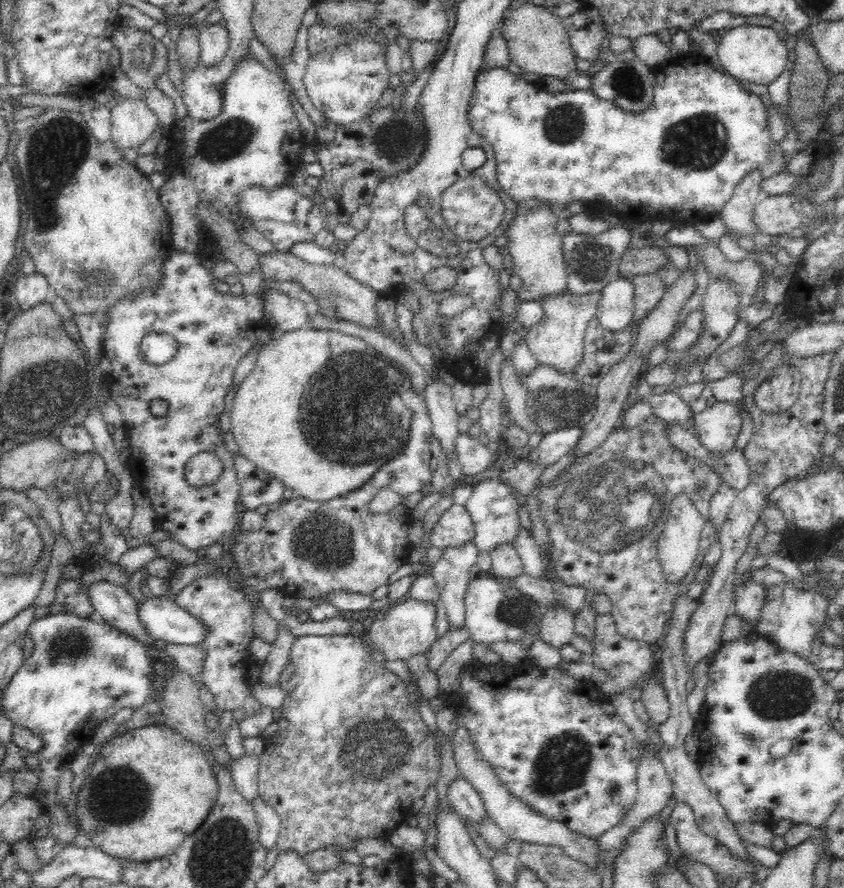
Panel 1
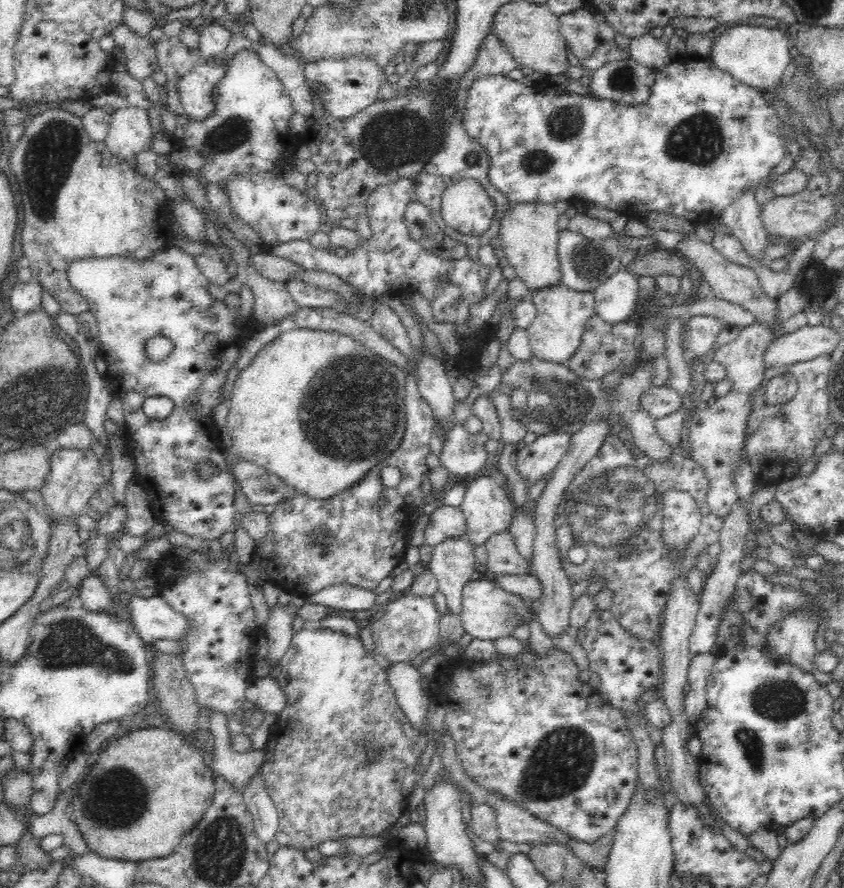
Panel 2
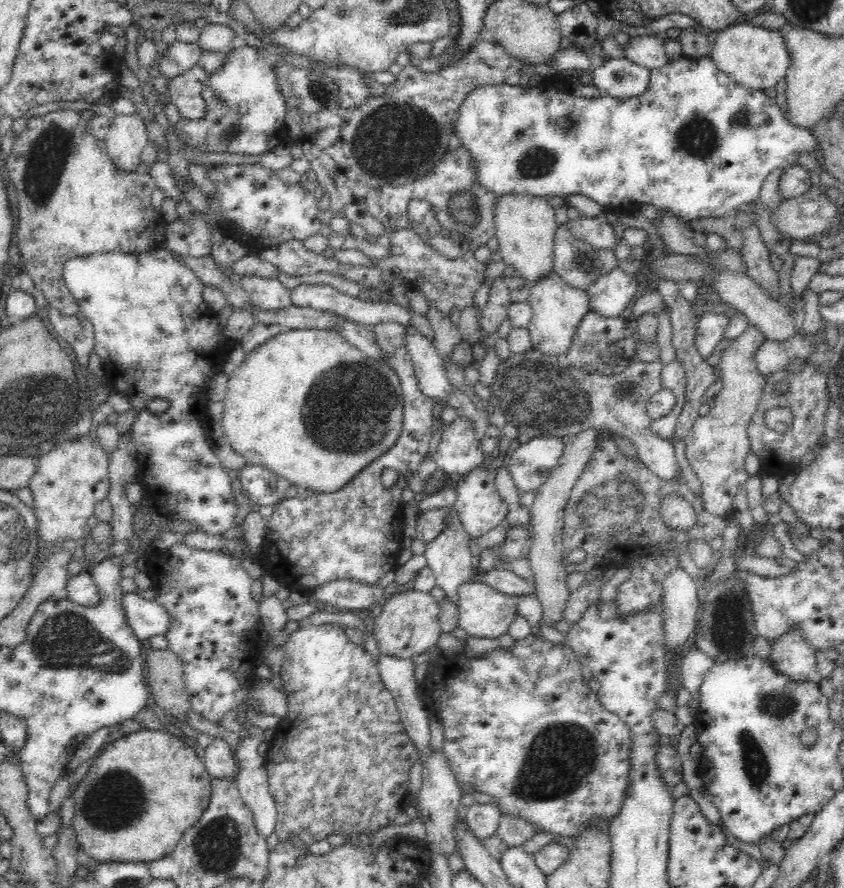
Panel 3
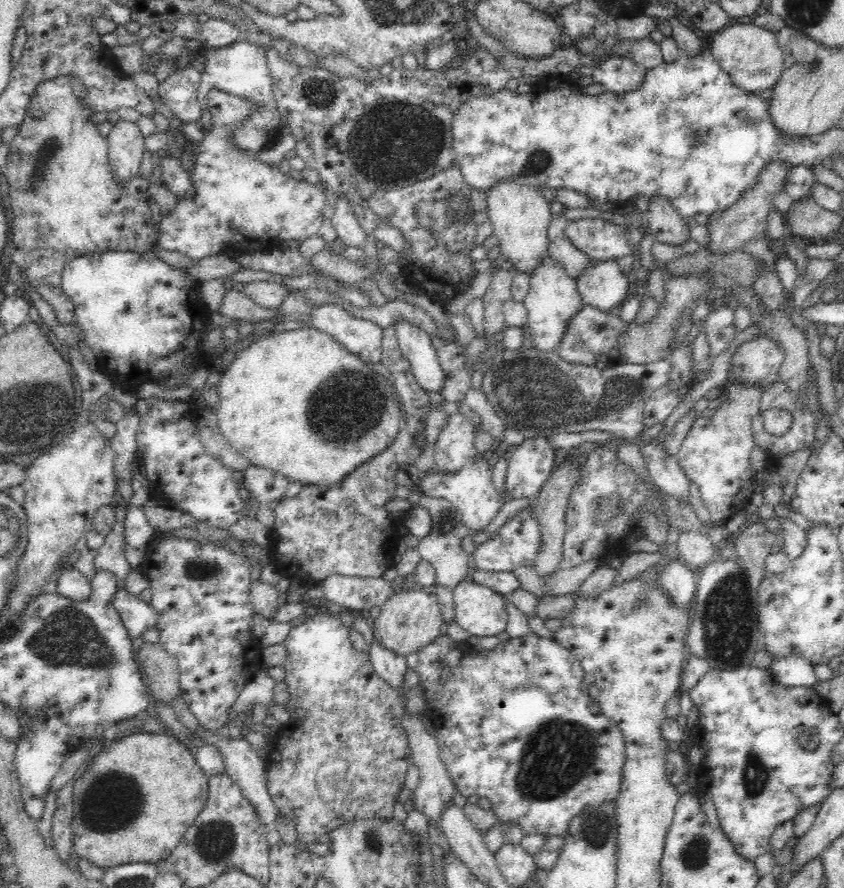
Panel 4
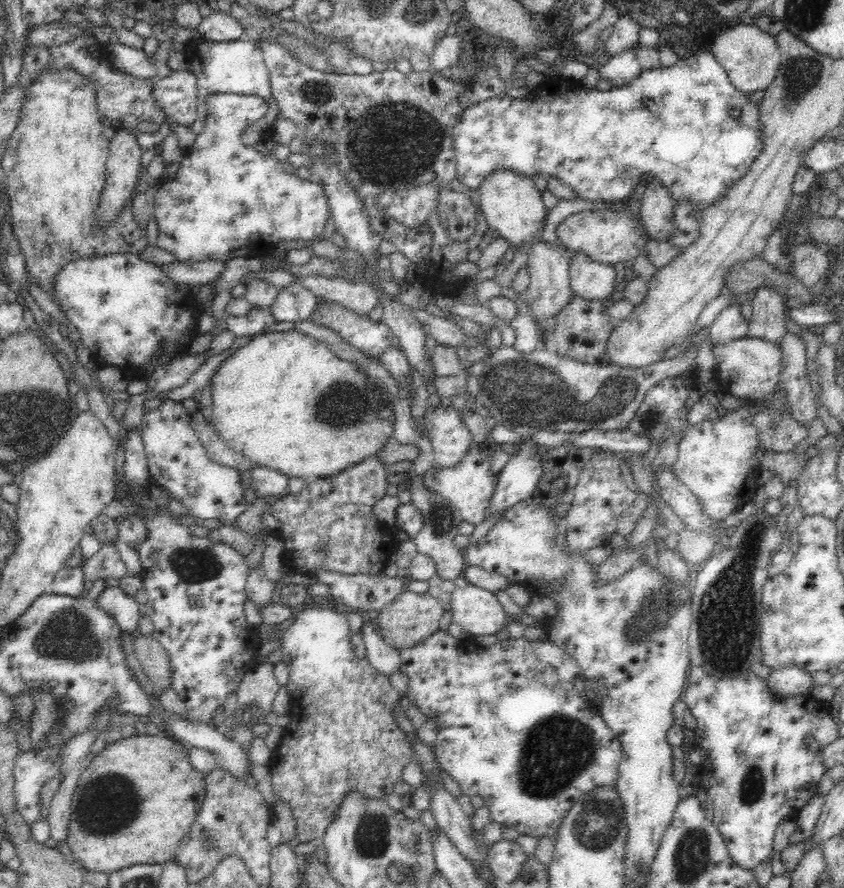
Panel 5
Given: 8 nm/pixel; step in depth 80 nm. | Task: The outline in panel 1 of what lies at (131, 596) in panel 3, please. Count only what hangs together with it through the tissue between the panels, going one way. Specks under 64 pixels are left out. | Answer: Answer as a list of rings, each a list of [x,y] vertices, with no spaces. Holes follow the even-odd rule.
[[[152,594],[137,602],[138,617],[150,639],[196,645],[206,638],[206,627],[166,596]]]

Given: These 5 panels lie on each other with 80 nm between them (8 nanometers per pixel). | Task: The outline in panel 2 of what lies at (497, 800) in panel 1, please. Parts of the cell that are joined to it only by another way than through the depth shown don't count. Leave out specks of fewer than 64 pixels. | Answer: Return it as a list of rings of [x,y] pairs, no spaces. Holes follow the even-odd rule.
[[[502,795],[493,805],[493,809],[496,815],[499,840],[544,844],[561,842],[564,845],[564,842],[568,842],[568,838],[571,838]]]

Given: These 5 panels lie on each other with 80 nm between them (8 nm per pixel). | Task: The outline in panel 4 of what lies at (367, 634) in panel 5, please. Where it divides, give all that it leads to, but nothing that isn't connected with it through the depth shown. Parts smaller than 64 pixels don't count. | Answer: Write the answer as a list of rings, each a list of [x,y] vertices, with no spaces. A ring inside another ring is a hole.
[[[375,638],[368,644],[366,650],[376,674],[380,675],[390,686],[402,692],[402,682],[406,670],[406,657],[384,648]]]

